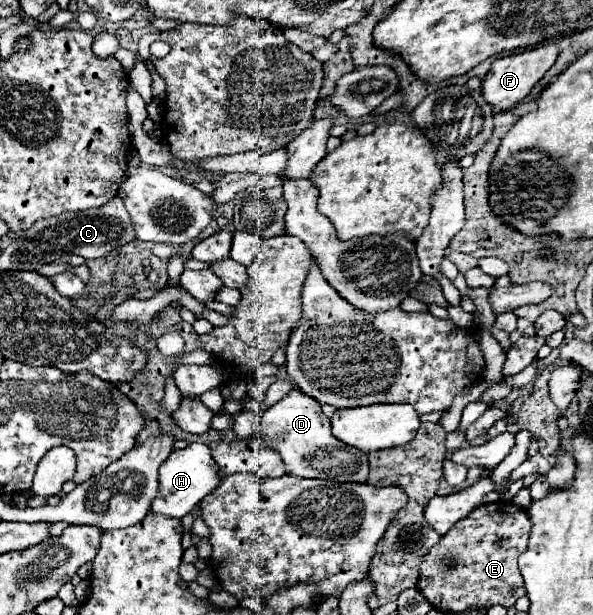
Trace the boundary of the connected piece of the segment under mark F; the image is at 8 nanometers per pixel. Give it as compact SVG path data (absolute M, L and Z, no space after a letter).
M543 44L543 46L535 46L531 50L525 50L521 54L511 54L511 56L497 58L491 64L491 70L487 72L487 76L485 76L483 84L481 84L481 94L485 94L485 100L493 108L499 108L501 112L511 110L515 104L519 104L521 100L527 98L527 94L531 92L531 88L555 64L557 54L559 54L559 48L555 44Z

